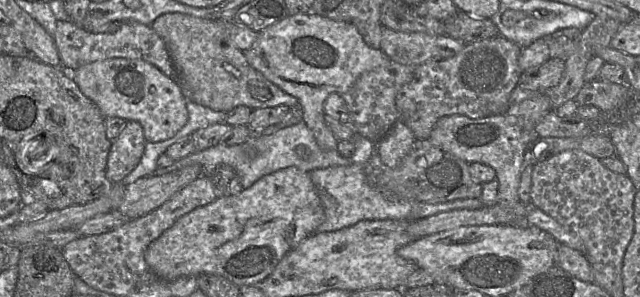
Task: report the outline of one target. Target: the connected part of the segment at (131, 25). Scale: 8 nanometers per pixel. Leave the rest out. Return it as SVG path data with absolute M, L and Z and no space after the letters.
M58 20L54 41L60 55L62 68L72 72L82 65L111 58L142 59L147 61L169 77L175 78L175 69L169 51L163 39L151 25L133 20L120 21L121 25L115 32L90 32L71 20Z

